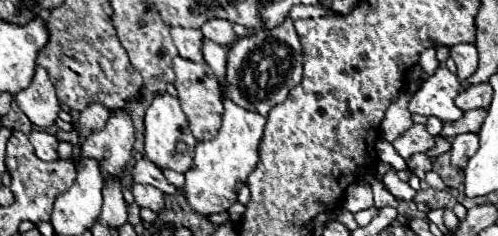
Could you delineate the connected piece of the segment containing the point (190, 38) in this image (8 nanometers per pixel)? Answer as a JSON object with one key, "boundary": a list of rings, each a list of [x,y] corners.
{"boundary":[[[171,28],[171,38],[179,50],[181,58],[193,60],[193,62],[203,62],[201,54],[201,30],[193,28]]]}

